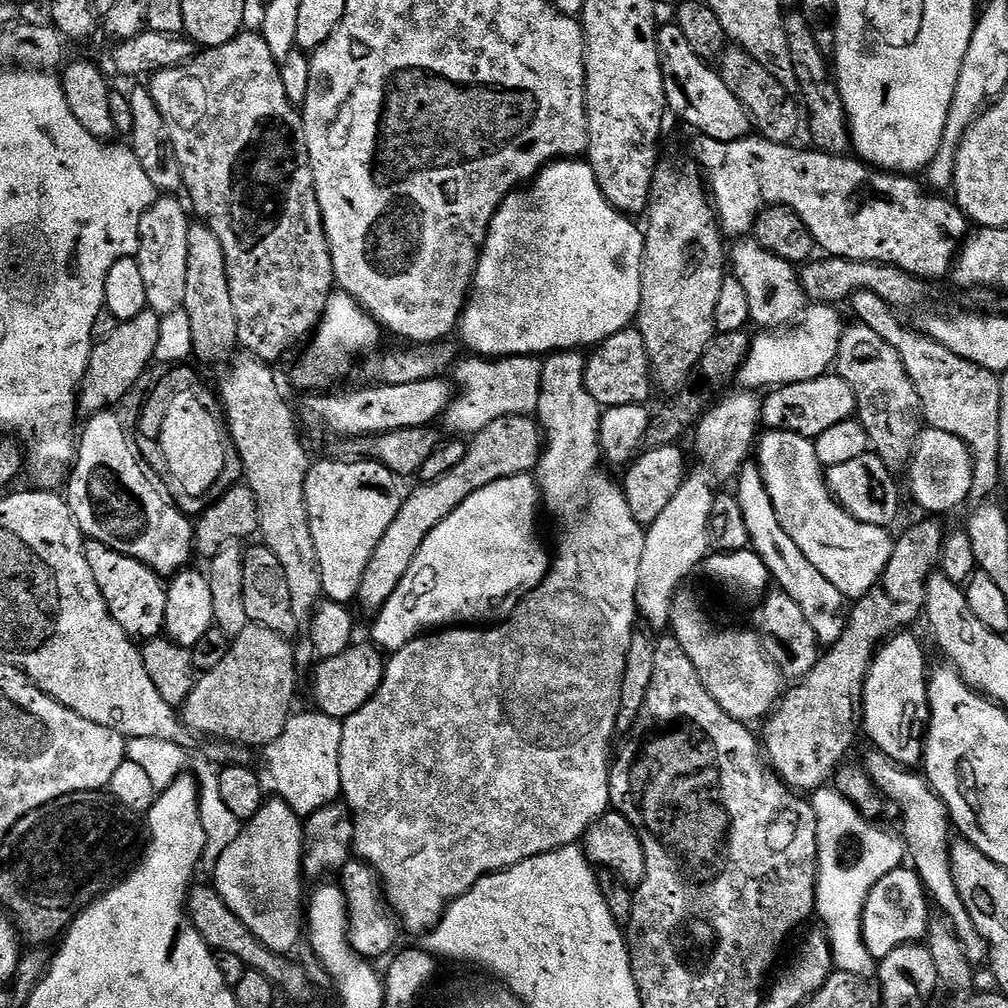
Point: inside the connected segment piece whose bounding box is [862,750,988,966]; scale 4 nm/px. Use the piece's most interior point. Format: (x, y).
(926, 824)

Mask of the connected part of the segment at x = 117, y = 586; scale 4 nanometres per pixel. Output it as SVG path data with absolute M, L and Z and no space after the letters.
M85 539L84 549L86 562L90 562L90 570L94 570L94 582L98 582L98 590L102 590L102 598L106 598L106 606L114 622L118 622L125 634L136 642L153 640L161 635L168 592L162 577L142 562L126 554L118 554L118 550L110 550L110 546L97 540Z

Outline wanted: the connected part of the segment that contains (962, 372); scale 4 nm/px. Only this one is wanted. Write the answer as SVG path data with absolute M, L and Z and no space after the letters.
M856 292L852 295L850 307L852 307L853 314L856 315L853 317L859 323L870 326L870 330L874 330L874 334L878 334L878 338L882 338L882 342L886 342L894 350L898 350L898 358L902 358L902 366L906 366L906 374L910 378L910 382L914 382L914 390L920 399L920 408L924 411L924 424L930 428L946 430L946 434L954 434L954 438L958 438L967 446L968 453L972 456L970 500L971 503L982 503L999 486L1000 471L1002 471L1000 451L998 450L999 375L982 366L974 366L974 362L966 362L966 358L958 358L958 354L954 354L954 350L946 350L946 346L934 342L932 337L924 335L923 331L916 329L915 332L914 329L907 328L896 317L899 315L889 308L886 302L882 302L882 298L878 298L878 294Z

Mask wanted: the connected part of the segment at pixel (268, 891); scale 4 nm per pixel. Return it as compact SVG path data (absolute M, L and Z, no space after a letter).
M279 798L269 799L254 814L252 820L247 821L241 827L238 838L226 846L222 858L214 865L216 880L214 887L216 892L246 922L246 926L258 938L258 942L265 944L270 950L281 954L291 953L292 947L302 940L302 925L306 920L306 888L302 883L300 863L304 857L304 826L299 816L287 805L287 802Z

